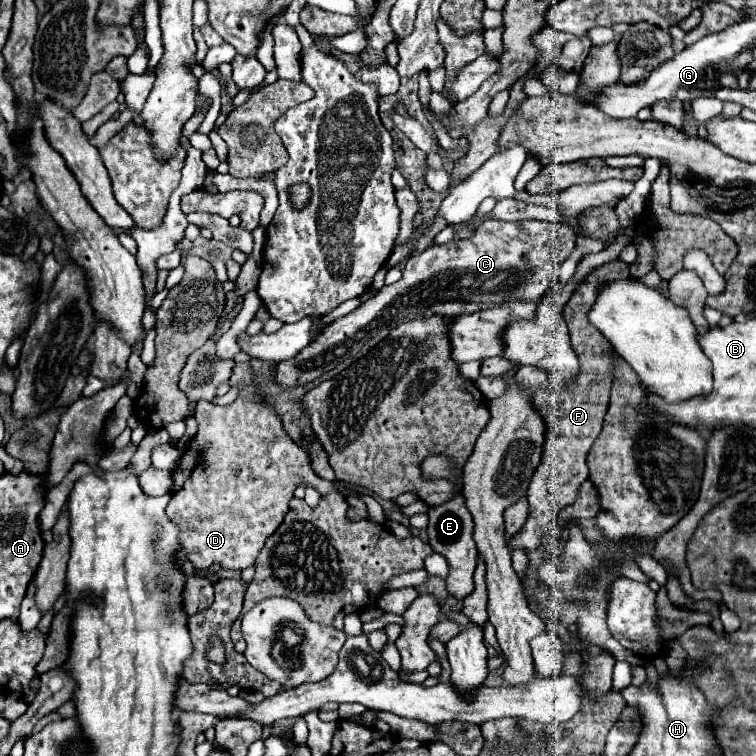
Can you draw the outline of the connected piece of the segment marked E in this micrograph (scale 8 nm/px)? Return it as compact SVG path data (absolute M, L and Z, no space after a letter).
M457 491L455 497L439 507L429 509L429 543L435 553L443 555L449 565L451 573L447 579L447 591L455 597L467 597L473 591L473 571L477 565L477 547L473 543L473 519L469 515L469 509L465 507L465 495L463 491Z

